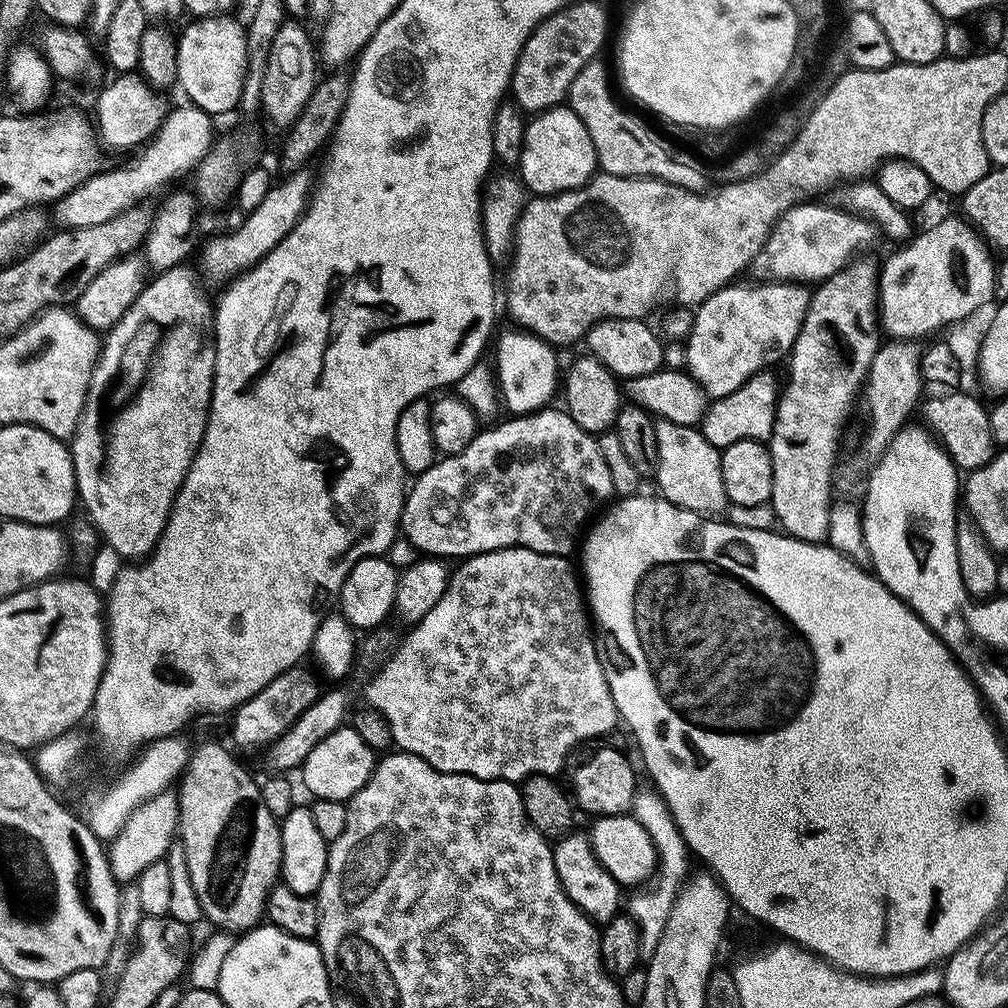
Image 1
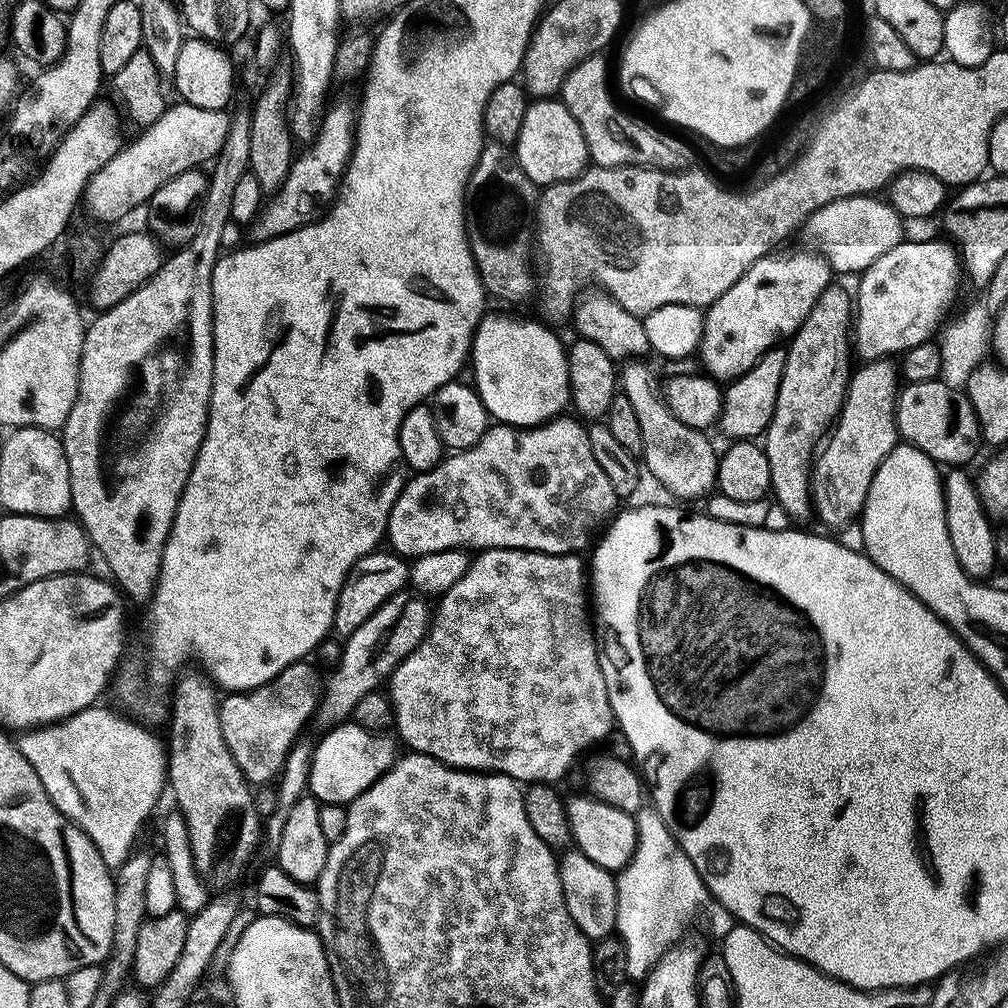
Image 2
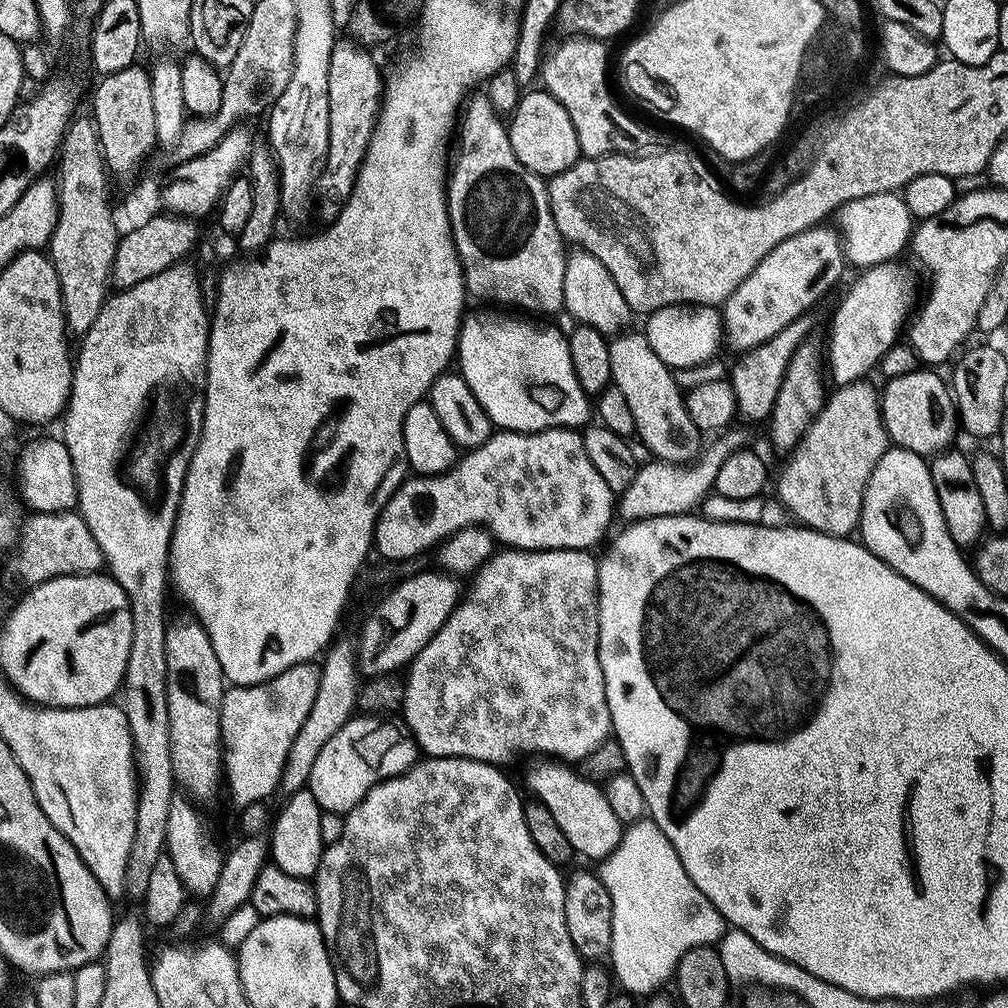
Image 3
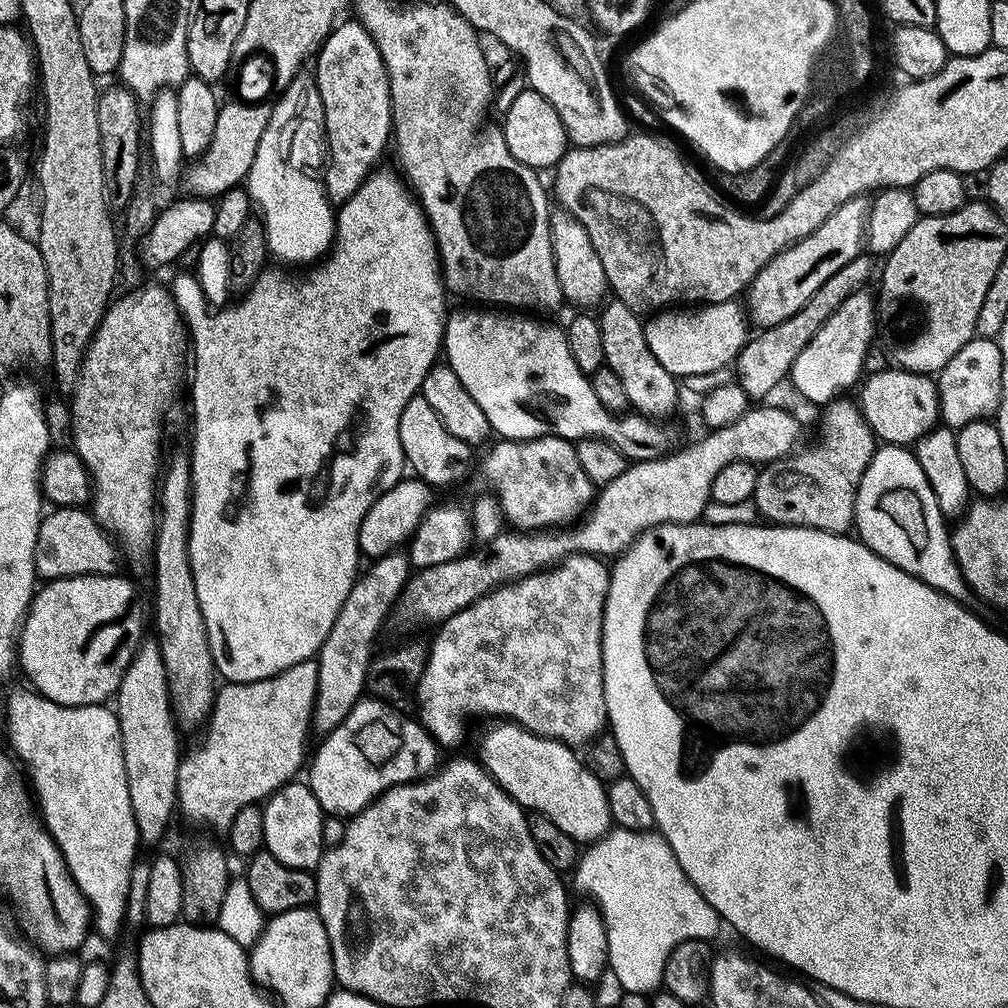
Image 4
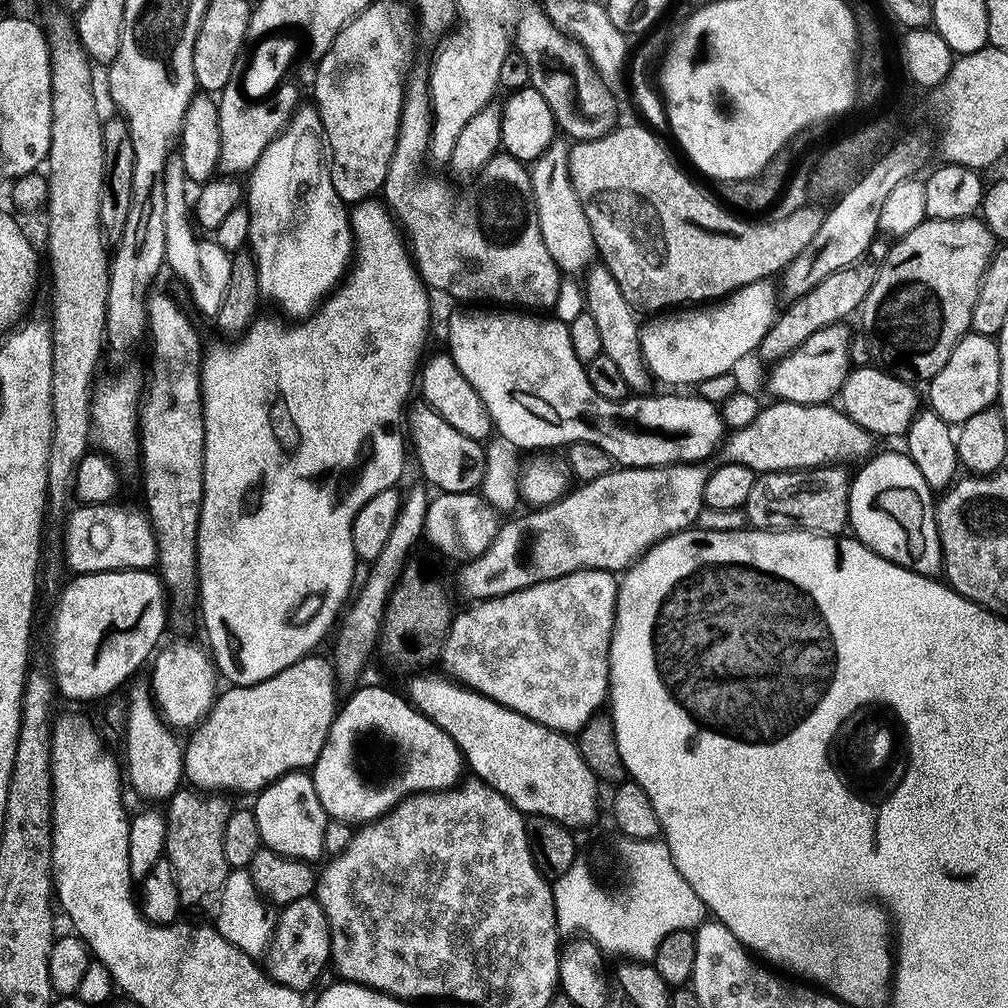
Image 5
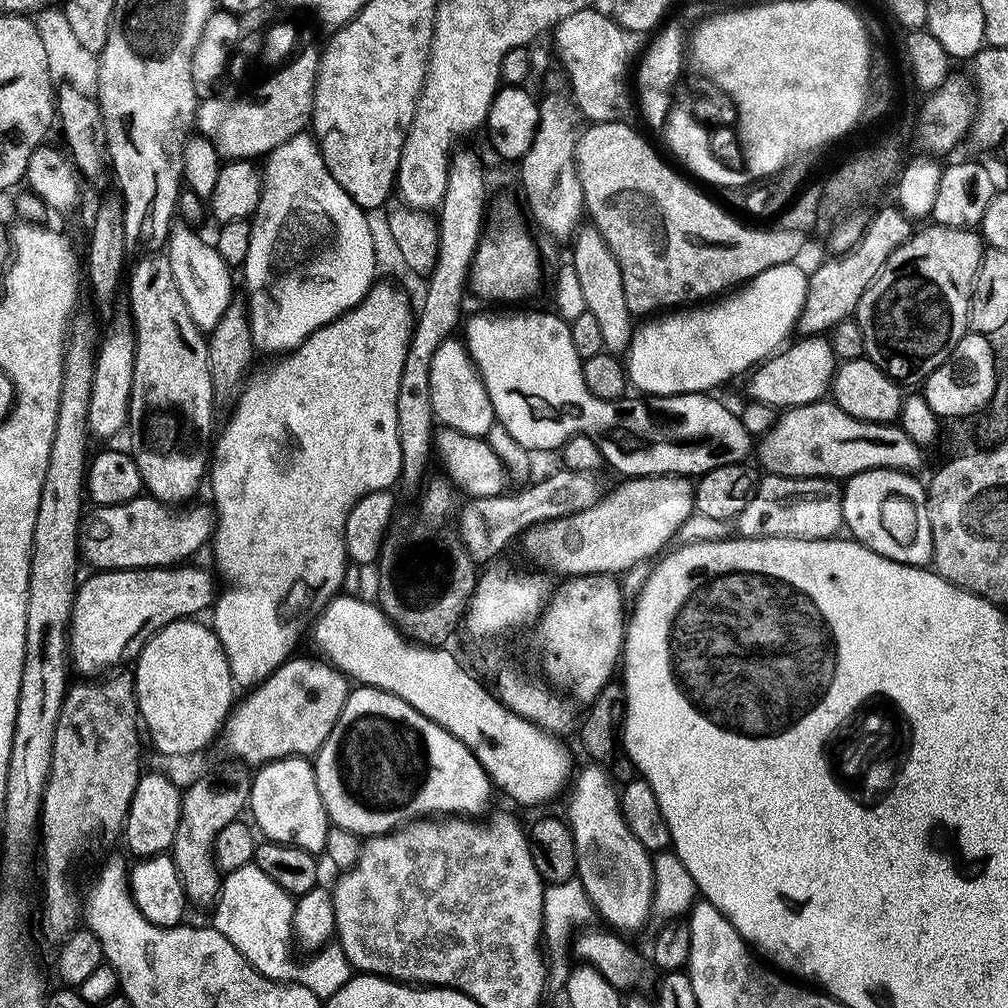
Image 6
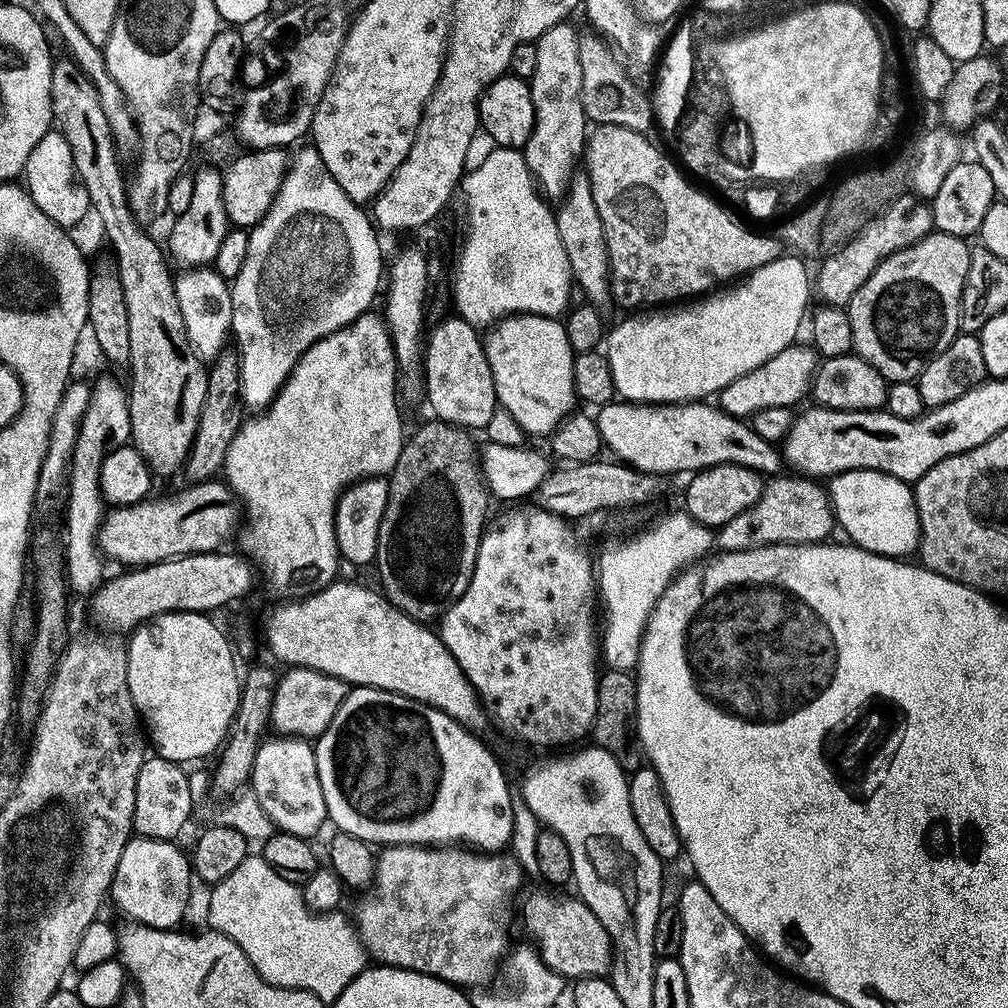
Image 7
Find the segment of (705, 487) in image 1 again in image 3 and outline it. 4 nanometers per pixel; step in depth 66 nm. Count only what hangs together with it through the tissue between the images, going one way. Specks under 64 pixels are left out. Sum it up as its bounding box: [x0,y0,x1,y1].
[608,330,702,464]

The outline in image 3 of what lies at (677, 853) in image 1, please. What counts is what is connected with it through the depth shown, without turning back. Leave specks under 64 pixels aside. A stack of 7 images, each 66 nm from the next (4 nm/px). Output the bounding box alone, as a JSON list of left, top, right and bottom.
[598,819,728,996]

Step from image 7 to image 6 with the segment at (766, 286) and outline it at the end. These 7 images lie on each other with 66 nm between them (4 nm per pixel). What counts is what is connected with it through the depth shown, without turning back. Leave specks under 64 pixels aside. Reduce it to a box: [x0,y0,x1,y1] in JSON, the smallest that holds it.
[626,262,808,396]

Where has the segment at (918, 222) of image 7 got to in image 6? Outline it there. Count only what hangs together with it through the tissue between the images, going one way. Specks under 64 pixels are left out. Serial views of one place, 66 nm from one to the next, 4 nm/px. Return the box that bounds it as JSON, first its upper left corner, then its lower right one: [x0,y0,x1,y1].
[795,207,913,337]

